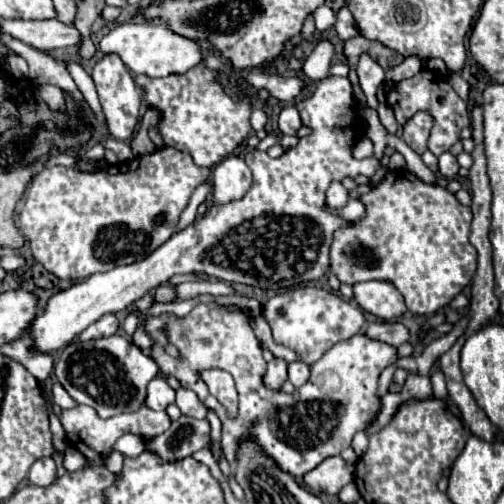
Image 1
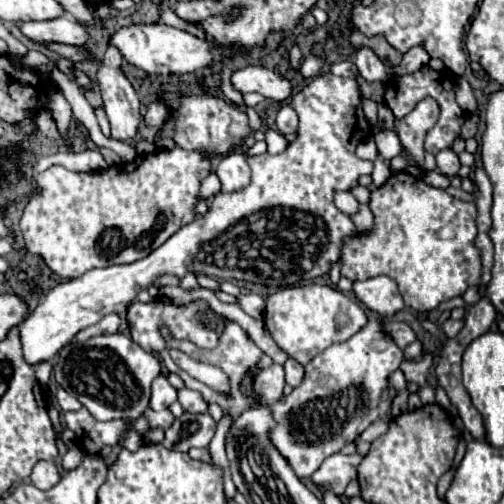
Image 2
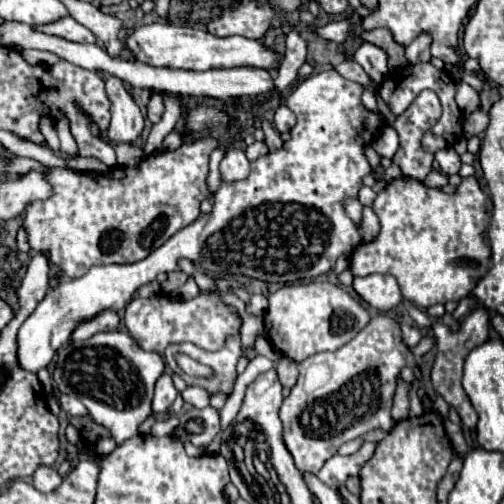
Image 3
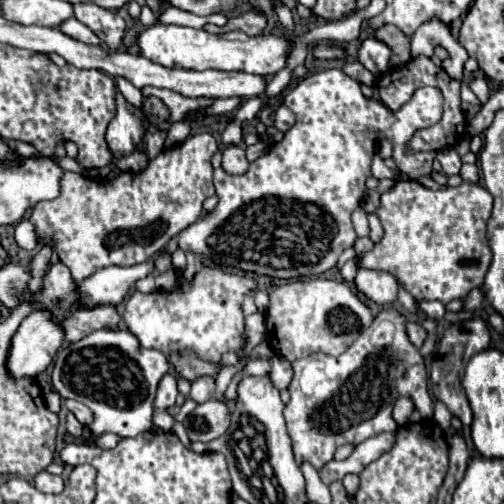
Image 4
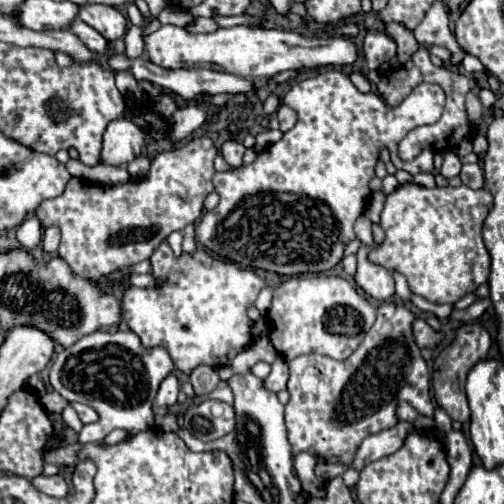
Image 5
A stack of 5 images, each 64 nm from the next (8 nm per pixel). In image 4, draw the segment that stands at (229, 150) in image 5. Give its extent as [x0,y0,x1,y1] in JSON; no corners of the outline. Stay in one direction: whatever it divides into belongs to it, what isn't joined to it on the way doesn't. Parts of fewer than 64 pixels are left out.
[222,146,248,174]

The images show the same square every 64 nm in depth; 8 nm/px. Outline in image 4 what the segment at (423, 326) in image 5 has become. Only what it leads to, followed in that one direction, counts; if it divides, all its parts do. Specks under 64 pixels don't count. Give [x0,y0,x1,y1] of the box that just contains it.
[406,322,426,348]

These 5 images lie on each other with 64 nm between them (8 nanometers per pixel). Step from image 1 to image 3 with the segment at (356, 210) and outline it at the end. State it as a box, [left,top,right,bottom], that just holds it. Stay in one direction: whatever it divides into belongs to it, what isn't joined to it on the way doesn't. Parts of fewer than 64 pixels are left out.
[360,206,380,242]

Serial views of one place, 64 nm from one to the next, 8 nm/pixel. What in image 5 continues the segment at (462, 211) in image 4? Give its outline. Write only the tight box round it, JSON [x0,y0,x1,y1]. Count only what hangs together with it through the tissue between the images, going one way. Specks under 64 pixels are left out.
[368,184,492,304]

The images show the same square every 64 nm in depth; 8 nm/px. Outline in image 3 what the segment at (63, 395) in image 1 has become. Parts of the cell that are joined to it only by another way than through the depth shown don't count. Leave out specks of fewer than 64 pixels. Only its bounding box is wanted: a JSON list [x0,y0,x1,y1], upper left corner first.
[60,394,88,416]

